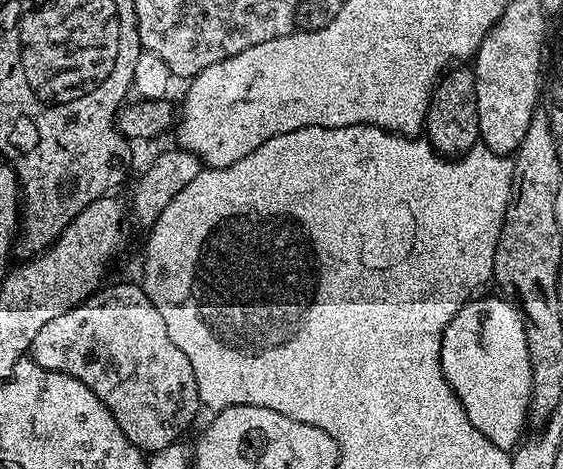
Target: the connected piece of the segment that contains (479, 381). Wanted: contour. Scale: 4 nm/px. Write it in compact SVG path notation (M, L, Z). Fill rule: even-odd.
M481 297L465 302L460 312L452 316L448 328L444 328L440 364L452 392L456 392L464 412L468 412L468 420L472 420L496 448L510 452L523 441L522 429L528 426L530 412L532 364L528 356L526 322L509 298Z

